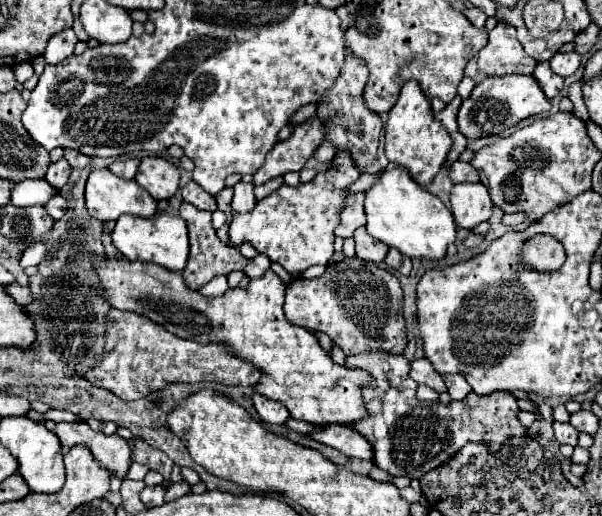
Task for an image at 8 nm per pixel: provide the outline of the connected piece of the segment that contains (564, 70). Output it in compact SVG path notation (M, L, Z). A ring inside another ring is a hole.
M559 52L557 56L553 56L553 60L551 60L551 68L553 68L553 72L555 74L559 74L559 76L571 76L577 68L579 68L579 64L581 64L581 56L577 54L577 52Z

